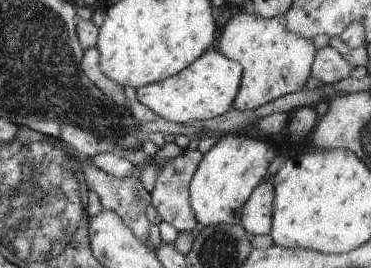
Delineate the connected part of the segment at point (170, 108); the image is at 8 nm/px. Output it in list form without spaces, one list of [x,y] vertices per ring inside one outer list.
[[[211,49],[181,73],[171,75],[161,82],[139,87],[136,90],[136,97],[141,104],[165,120],[173,120],[179,124],[194,120],[209,120],[221,116],[233,106],[238,90],[241,88],[243,73],[244,68],[241,64],[229,60],[222,51]]]

